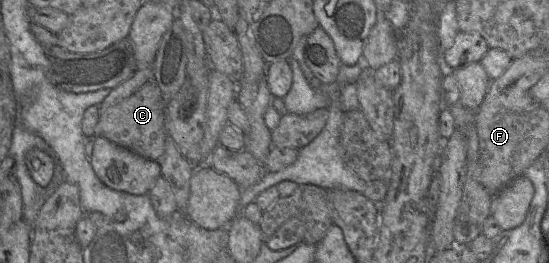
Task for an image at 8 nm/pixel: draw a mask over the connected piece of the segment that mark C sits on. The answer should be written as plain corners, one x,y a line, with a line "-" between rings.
150,81
129,98
100,111
95,137
103,137
142,158
158,161
164,153
167,136
166,103
158,85

